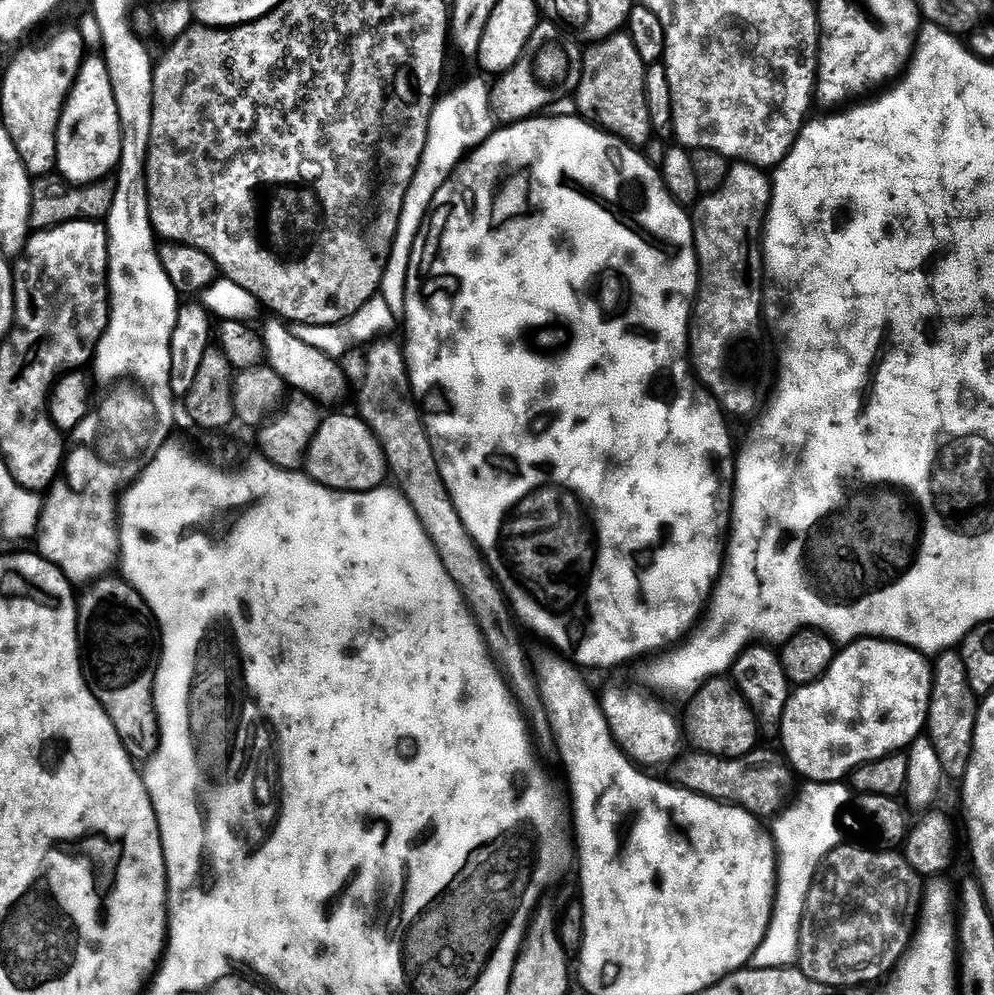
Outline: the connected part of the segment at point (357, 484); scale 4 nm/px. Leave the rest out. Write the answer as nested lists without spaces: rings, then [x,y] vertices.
[[[359,415],[328,416],[320,421],[317,433],[310,442],[303,467],[314,482],[339,492],[369,492],[385,487],[389,479],[386,454],[370,426]]]

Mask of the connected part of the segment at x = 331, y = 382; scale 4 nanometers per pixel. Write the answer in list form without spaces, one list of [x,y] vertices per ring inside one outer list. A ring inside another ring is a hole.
[[[272,318],[272,321],[262,329],[264,339],[264,355],[267,367],[274,369],[285,382],[289,389],[305,396],[312,397],[321,405],[336,404],[344,396],[348,384],[344,381],[344,372],[337,361],[332,360],[320,350],[300,342],[291,334],[290,327],[285,321],[279,318]]]

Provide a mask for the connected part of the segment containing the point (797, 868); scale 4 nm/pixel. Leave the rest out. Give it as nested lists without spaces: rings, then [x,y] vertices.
[[[847,783],[803,785],[798,795],[770,824],[770,835],[776,846],[776,899],[772,902],[772,917],[762,942],[751,949],[751,967],[791,968],[800,959],[800,923],[806,910],[806,898],[820,863],[842,843],[836,819],[850,804]]]

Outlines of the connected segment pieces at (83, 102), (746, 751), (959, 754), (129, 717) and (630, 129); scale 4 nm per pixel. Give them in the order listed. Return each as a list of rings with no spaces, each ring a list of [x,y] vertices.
[[[92,54],[85,59],[80,65],[80,73],[76,75],[76,81],[80,84],[80,96],[76,96],[74,90],[78,90],[78,86],[73,86],[68,92],[67,100],[74,100],[78,108],[78,132],[76,132],[76,146],[68,144],[68,154],[70,148],[72,152],[78,152],[78,164],[74,168],[74,172],[100,172],[105,178],[111,177],[113,173],[120,167],[120,159],[122,158],[122,126],[118,118],[118,102],[114,102],[114,86],[110,82],[110,70],[106,66],[106,62],[99,55]]]
[[[708,678],[704,685],[687,701],[688,709],[682,715],[682,736],[697,752],[705,752],[726,760],[742,760],[751,757],[756,743],[762,737],[759,720],[752,712],[746,698],[736,689],[731,679]]]
[[[949,650],[939,653],[934,660],[932,701],[928,711],[926,735],[938,750],[938,758],[945,766],[967,765],[968,758],[972,755],[977,707],[978,697],[966,678],[966,666],[962,662],[959,651]]]
[[[105,578],[83,589],[78,600],[80,665],[86,682],[102,710],[114,722],[118,738],[137,762],[147,762],[160,745],[156,713],[158,629],[142,594],[123,578]]]
[[[627,34],[609,36],[607,40],[598,40],[591,45],[592,48],[583,53],[584,65],[582,66],[582,78],[574,93],[577,113],[589,122],[595,122],[605,132],[613,133],[622,140],[636,142],[640,136],[640,124],[644,116],[640,113],[640,107],[648,100],[650,87],[648,84],[648,68],[642,62],[634,42]]]

